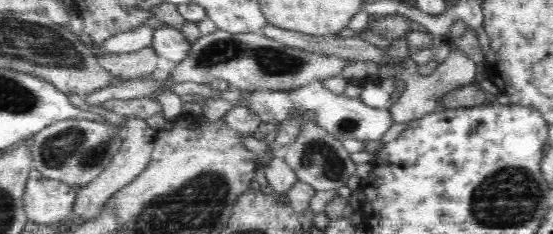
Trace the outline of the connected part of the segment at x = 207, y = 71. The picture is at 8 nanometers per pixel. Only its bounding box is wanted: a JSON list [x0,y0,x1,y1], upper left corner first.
[148,29,351,120]

